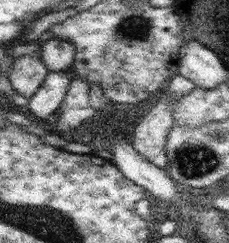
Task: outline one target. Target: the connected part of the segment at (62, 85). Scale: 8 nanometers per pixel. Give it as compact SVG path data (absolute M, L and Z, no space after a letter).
M51 71L39 90L29 98L27 107L35 117L46 119L55 113L67 94L71 80L65 71Z

